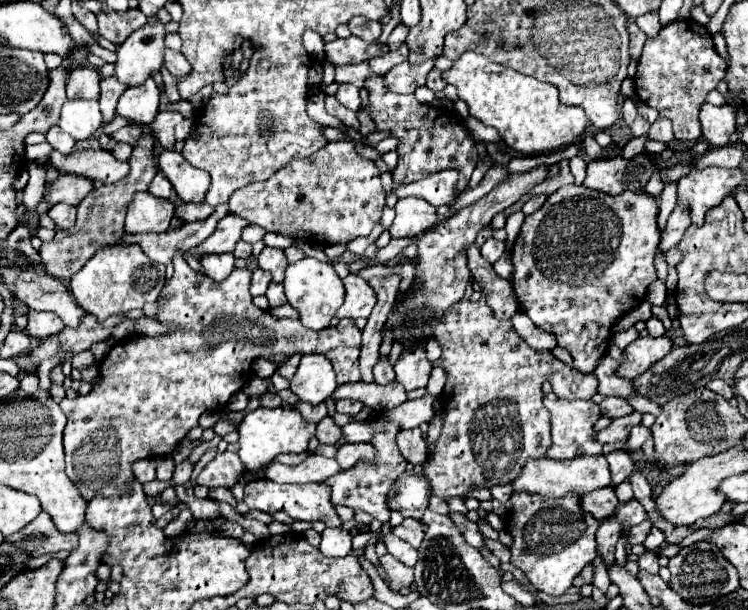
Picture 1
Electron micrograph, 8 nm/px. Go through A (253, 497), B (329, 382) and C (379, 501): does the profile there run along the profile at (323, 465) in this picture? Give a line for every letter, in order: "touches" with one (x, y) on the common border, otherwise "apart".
A: touches (293, 483)
B: apart
C: touches (333, 475)

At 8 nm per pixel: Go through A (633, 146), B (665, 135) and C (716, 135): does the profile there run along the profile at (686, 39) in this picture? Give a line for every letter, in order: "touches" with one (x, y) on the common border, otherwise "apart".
A: apart
B: touches (670, 126)
C: touches (699, 120)

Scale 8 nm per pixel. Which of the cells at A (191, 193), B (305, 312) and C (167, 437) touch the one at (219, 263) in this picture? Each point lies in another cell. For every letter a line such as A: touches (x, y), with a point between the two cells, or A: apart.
A: apart
B: apart
C: touches (214, 279)

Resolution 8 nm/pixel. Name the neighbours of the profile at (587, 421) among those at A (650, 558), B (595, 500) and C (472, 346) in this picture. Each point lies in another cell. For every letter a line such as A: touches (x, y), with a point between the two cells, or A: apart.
A: apart
B: apart
C: touches (550, 430)

